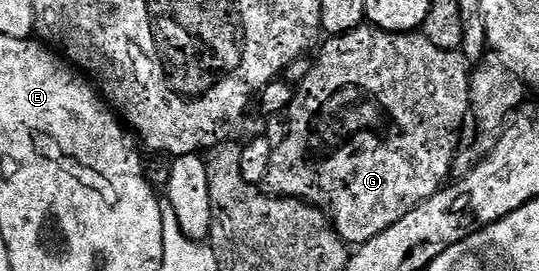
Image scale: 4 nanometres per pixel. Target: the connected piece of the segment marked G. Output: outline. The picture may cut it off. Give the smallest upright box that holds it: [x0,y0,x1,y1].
[264,24,472,244]

